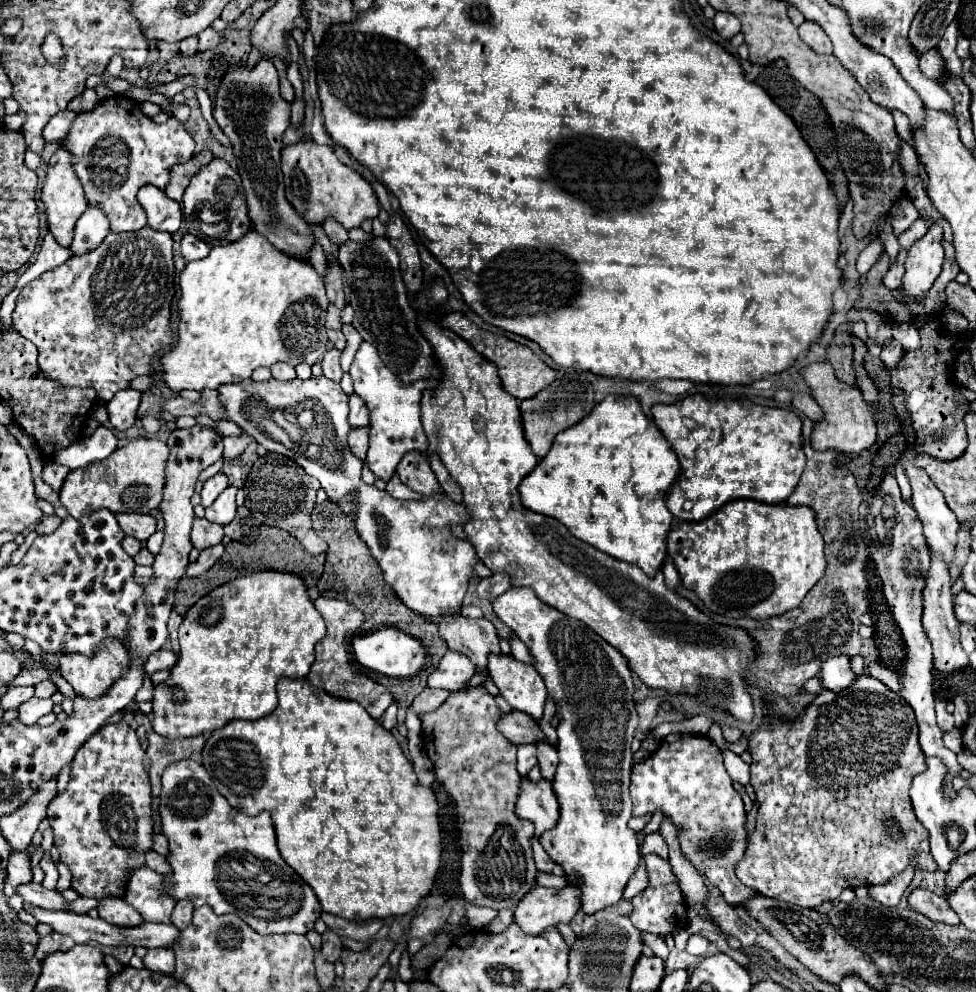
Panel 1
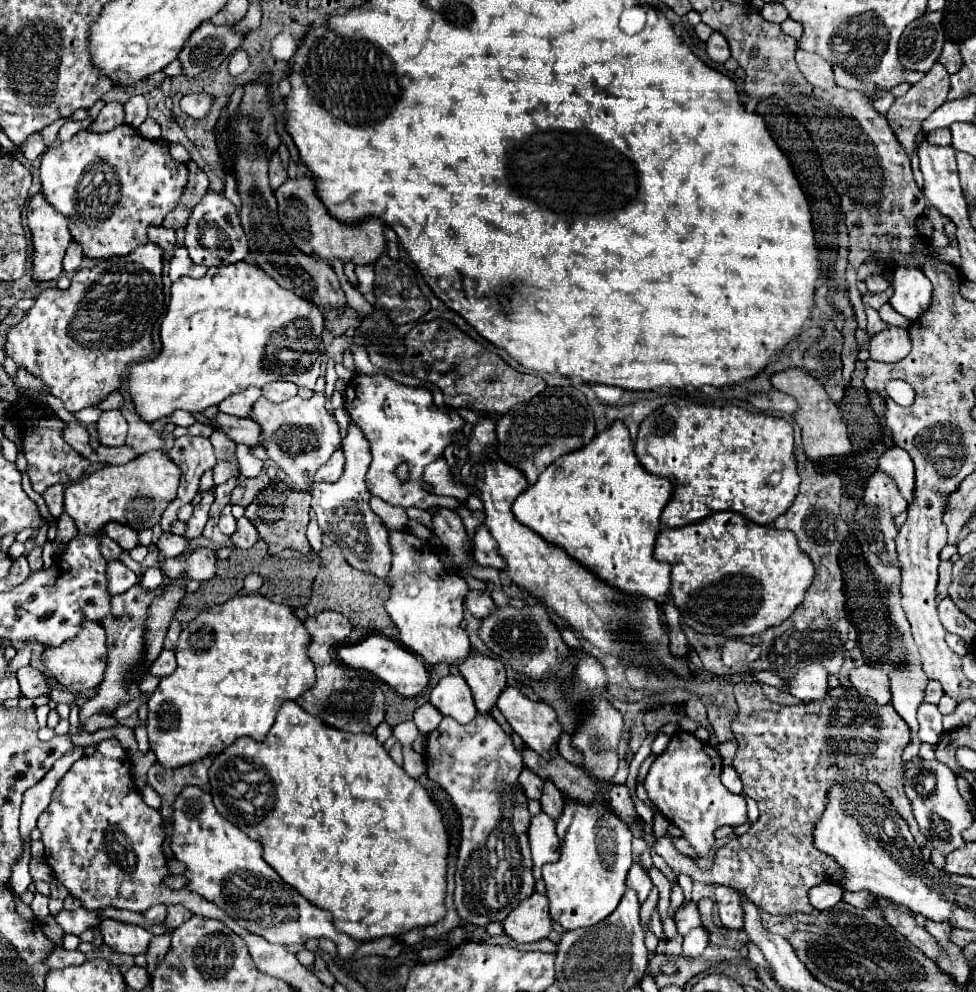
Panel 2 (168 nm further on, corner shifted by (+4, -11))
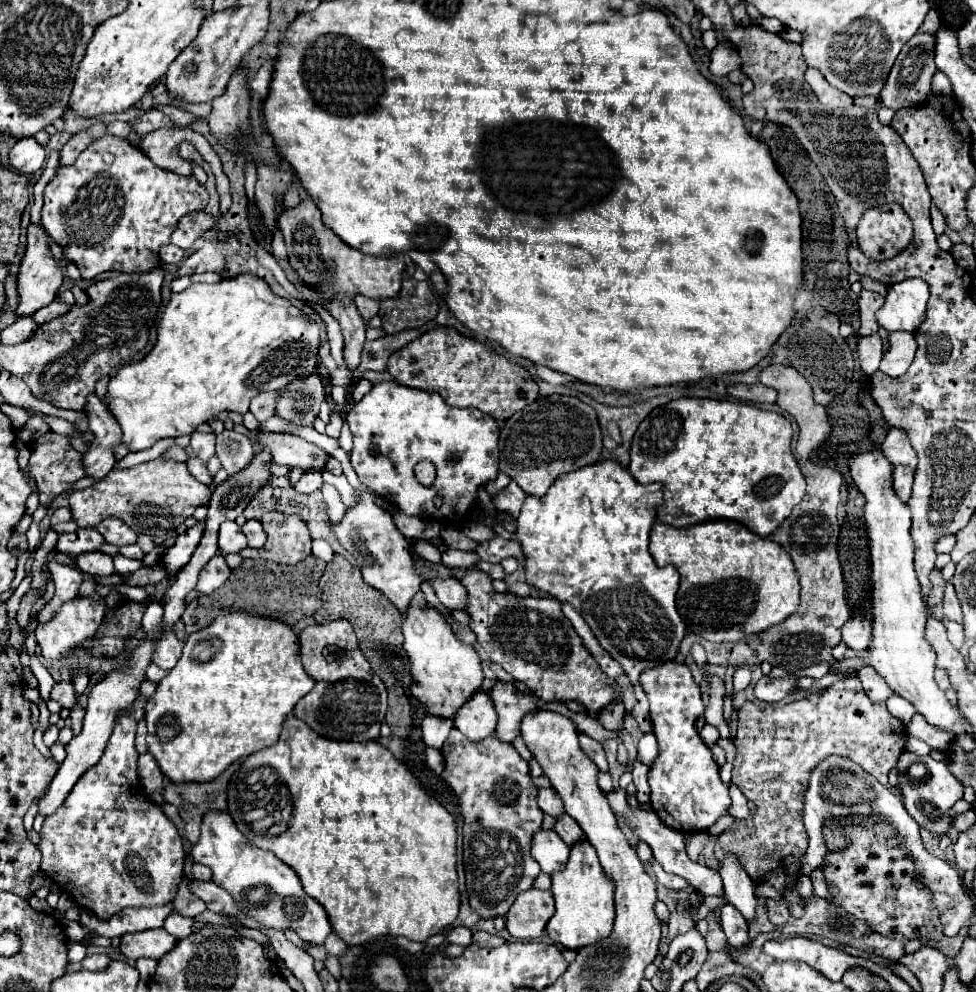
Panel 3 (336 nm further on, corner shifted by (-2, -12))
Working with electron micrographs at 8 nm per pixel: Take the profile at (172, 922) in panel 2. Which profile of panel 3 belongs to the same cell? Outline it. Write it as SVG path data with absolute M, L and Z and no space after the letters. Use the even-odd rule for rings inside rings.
M183 876L179 888L177 888L177 896L173 900L175 904L175 912L185 914L185 916L199 916L201 912L207 910L205 902L199 900L191 890L189 890L189 880Z

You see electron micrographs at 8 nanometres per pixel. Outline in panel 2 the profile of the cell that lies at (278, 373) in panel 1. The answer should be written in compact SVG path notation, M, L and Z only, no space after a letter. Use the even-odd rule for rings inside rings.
M275 381L275 383L269 383L263 387L263 397L267 397L273 403L287 401L295 395L297 395L297 385L287 383L287 381Z

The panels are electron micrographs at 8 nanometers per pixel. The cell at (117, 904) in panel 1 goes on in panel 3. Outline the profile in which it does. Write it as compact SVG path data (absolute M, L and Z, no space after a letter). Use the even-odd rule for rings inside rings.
M157 928L157 930L141 930L133 934L125 934L121 938L121 952L131 958L153 958L161 960L165 952L171 952L173 946L177 944L177 938L171 936L167 930Z

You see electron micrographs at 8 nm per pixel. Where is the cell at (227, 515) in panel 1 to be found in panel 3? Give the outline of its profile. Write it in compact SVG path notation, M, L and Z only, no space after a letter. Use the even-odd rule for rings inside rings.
M225 522L219 528L219 550L227 556L227 554L237 554L243 548L247 548L247 540L245 534L241 532L241 528L235 522Z

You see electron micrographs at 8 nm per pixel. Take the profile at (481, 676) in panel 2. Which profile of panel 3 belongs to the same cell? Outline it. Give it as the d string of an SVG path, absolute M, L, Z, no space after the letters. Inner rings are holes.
M497 682L489 694L499 714L495 736L503 742L513 742L521 732L521 720L527 714L539 710L535 700L527 700L521 693L523 692L513 688L513 684Z

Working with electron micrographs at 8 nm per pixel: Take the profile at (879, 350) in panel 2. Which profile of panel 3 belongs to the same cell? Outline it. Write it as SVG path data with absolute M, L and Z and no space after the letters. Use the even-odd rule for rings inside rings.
M893 332L893 334L889 334L889 342L891 342L891 348L889 348L889 352L883 354L879 370L891 378L899 378L911 366L917 344L915 344L915 338L911 332Z

